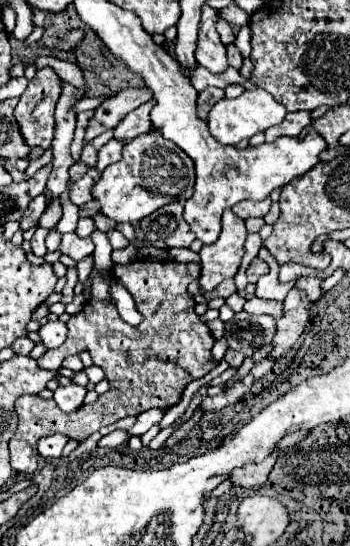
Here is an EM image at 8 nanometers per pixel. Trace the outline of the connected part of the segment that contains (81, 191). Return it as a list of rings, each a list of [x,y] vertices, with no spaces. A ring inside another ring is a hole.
[[[86,174],[86,176],[82,176],[76,184],[74,184],[74,188],[70,190],[70,202],[72,204],[76,204],[76,206],[84,206],[86,202],[90,202],[92,200],[92,194],[90,194],[90,190],[92,190],[92,184],[94,184],[94,180]]]

